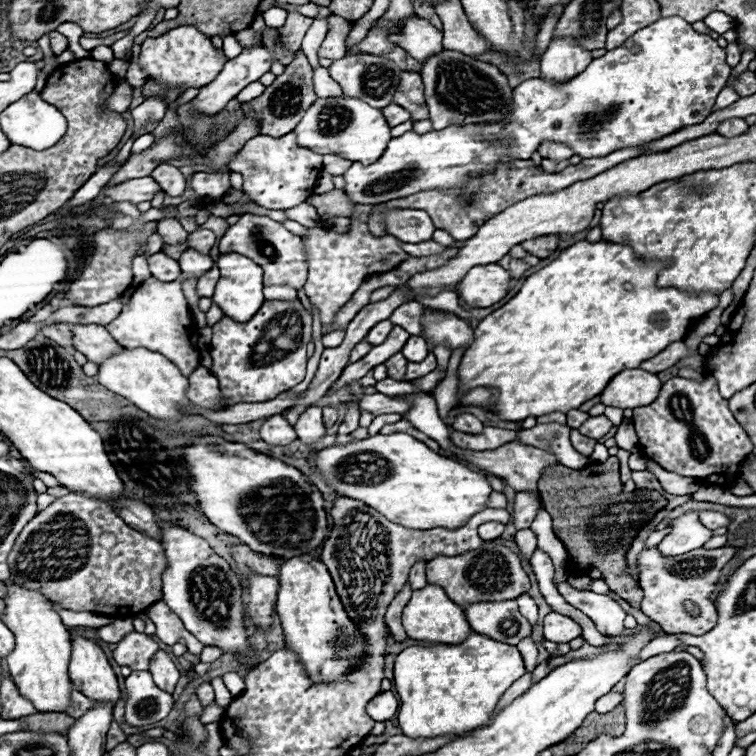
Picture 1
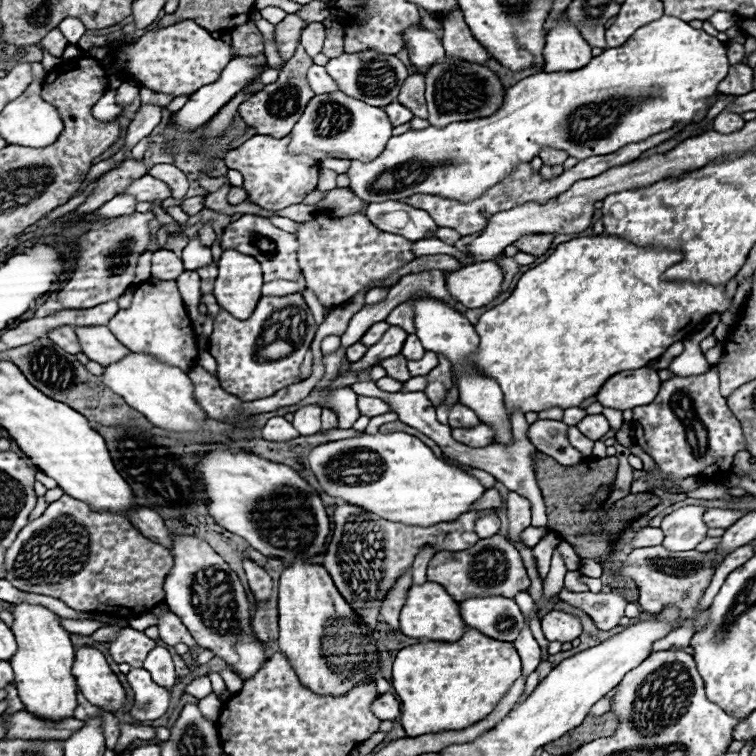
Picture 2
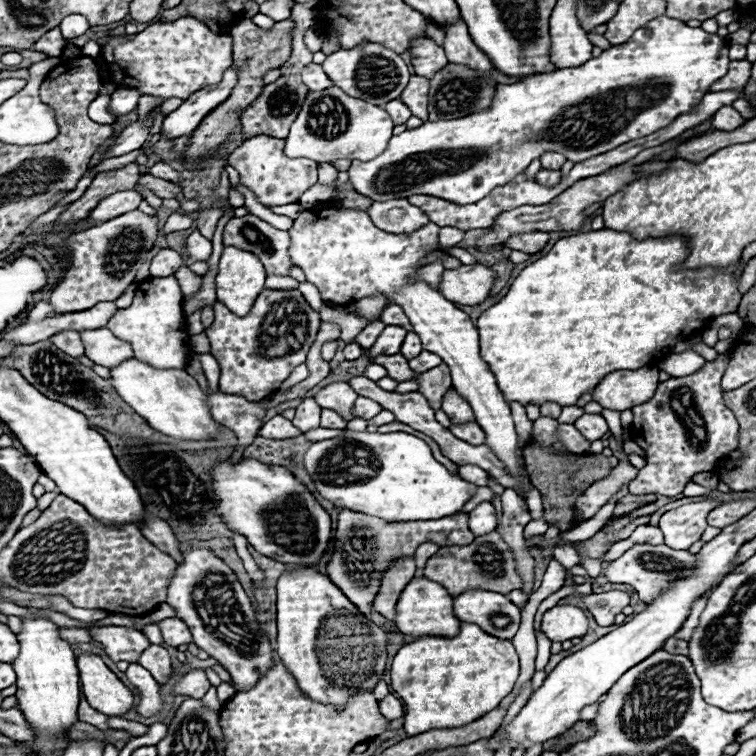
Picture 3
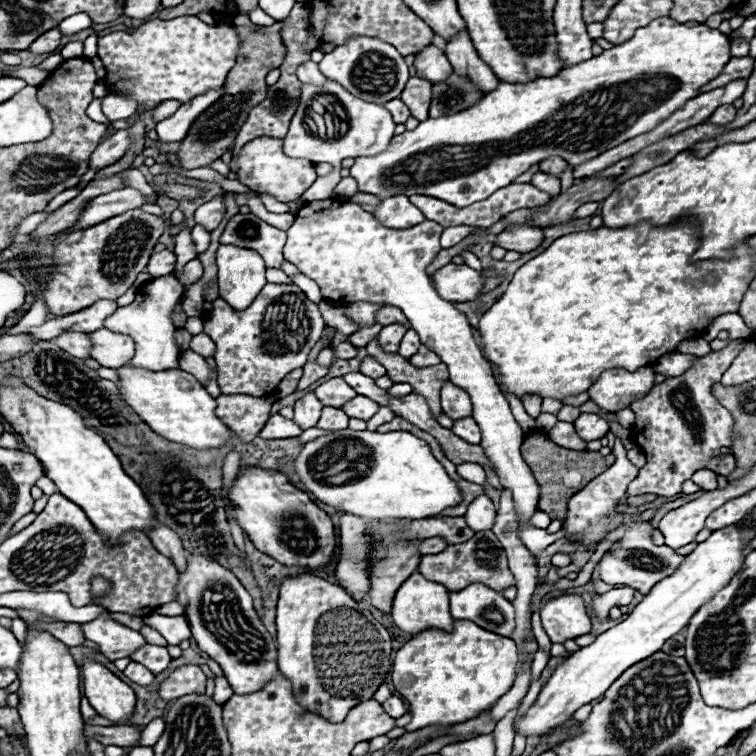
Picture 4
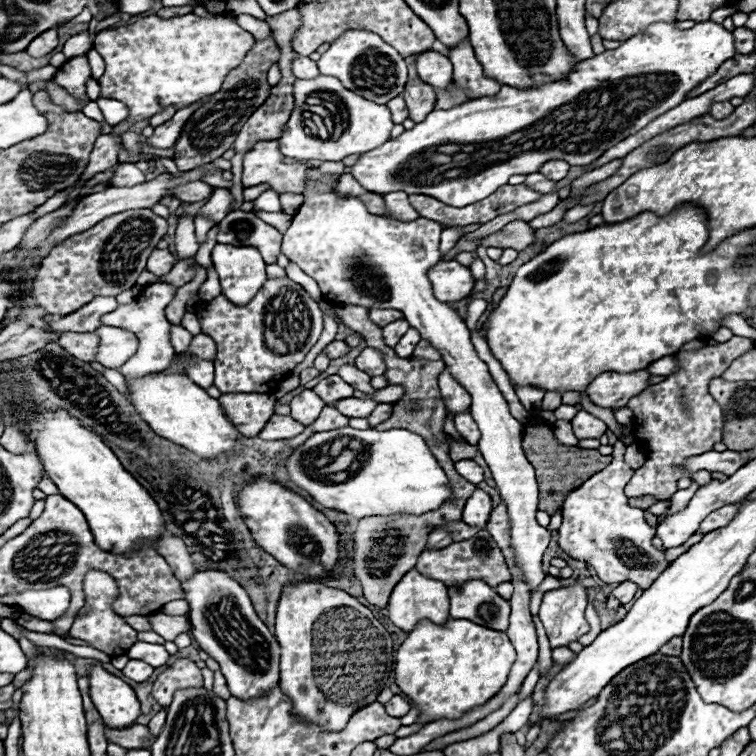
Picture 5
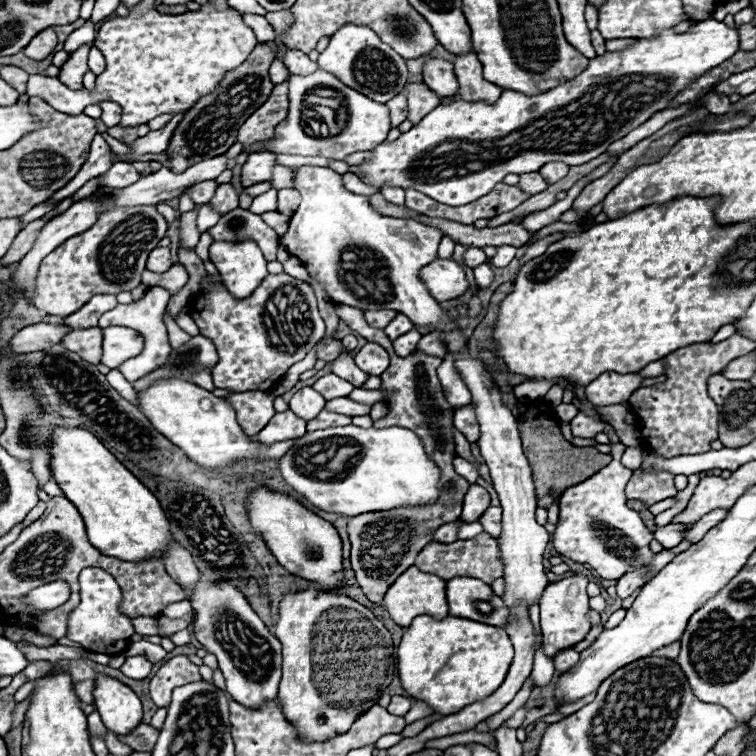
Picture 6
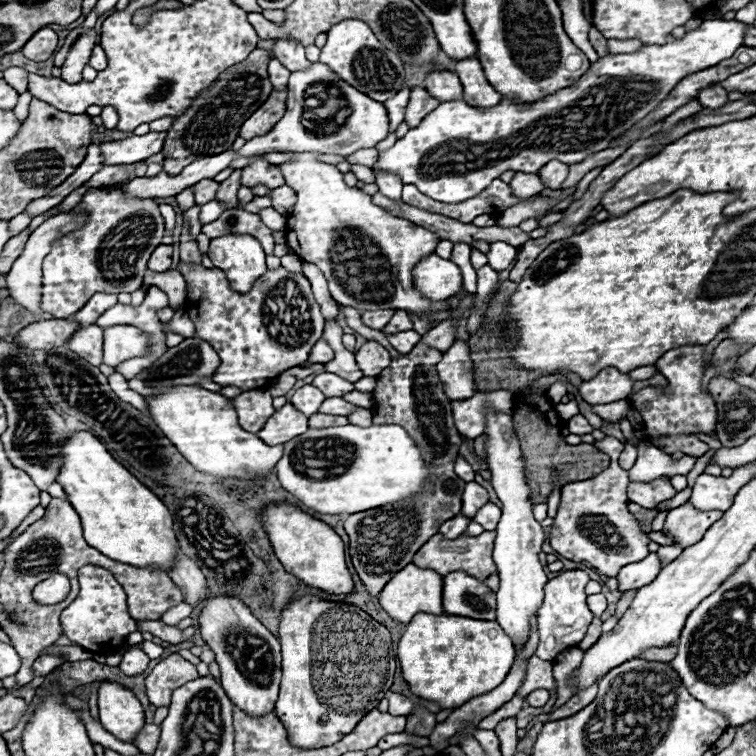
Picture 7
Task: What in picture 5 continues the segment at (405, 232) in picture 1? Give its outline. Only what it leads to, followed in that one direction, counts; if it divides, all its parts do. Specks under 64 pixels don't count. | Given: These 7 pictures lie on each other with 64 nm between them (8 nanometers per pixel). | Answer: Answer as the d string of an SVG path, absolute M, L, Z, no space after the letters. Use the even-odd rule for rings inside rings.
M388 192L384 194L384 200L386 200L386 208L388 208L388 214L390 218L396 218L396 220L414 220L418 218L418 212L414 212L406 200L406 192Z

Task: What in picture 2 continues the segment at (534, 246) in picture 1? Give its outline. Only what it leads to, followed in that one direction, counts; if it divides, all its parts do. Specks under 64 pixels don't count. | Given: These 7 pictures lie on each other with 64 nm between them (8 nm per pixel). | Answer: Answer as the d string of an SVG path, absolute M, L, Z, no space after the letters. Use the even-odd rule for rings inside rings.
M532 234L532 236L522 236L514 242L514 246L526 254L532 254L532 256L542 256L548 248L550 248L550 242L552 242L552 234Z

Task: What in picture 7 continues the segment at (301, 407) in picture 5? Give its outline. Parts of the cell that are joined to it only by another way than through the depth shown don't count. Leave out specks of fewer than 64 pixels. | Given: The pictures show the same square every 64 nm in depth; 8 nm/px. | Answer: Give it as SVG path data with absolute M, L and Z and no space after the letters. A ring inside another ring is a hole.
M306 384L302 388L296 390L296 394L292 396L292 404L306 416L312 416L318 412L318 404L322 404L322 400L326 400L326 396L312 384Z

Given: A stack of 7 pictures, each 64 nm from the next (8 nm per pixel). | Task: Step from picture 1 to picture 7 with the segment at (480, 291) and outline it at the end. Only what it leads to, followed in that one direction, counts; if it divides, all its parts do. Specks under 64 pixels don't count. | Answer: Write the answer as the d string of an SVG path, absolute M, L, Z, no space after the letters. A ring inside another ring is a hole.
M436 254L420 260L412 268L414 288L428 300L446 300L462 290L460 268L452 260L444 260Z

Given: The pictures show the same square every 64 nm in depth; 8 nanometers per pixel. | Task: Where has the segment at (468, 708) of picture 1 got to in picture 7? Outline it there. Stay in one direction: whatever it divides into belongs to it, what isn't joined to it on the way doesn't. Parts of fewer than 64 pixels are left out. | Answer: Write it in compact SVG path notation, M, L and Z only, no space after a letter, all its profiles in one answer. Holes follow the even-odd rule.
M420 612L408 622L406 632L400 638L398 660L402 666L404 680L408 682L414 694L422 696L424 700L438 702L442 708L458 708L470 698L482 696L494 690L498 684L502 684L502 680L506 678L506 674L514 664L514 644L496 622L476 620L466 616L452 616L452 614L434 616L434 614Z

